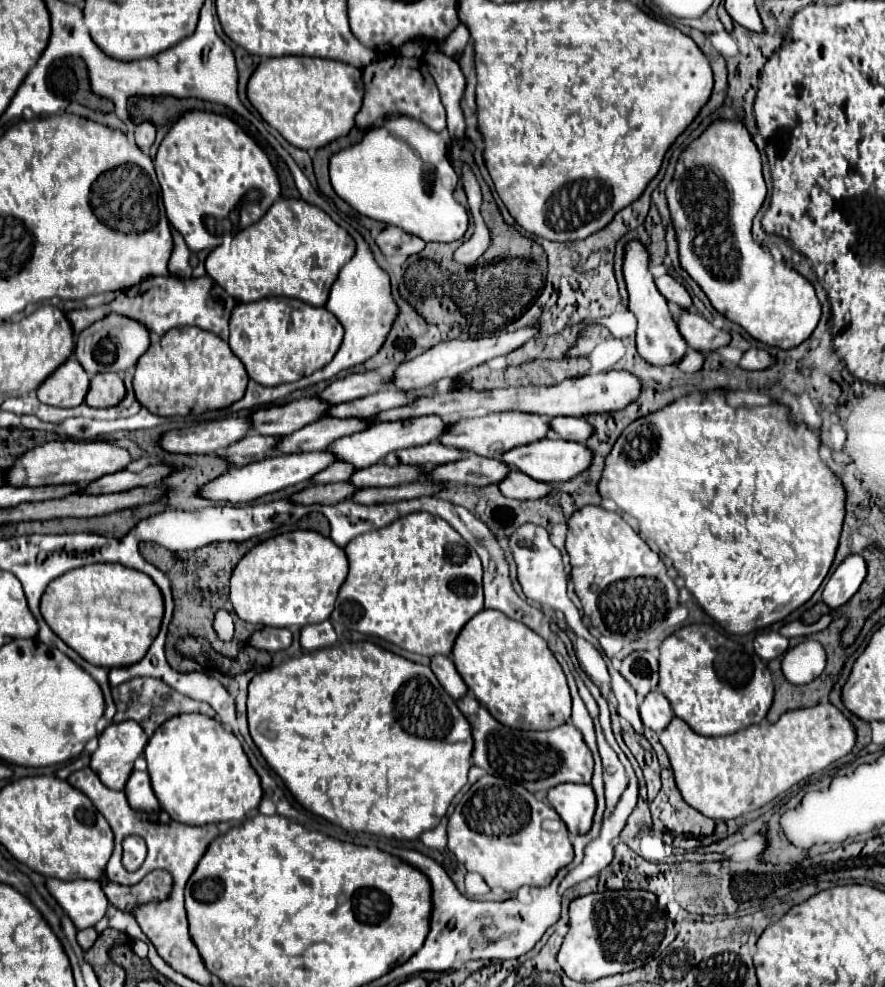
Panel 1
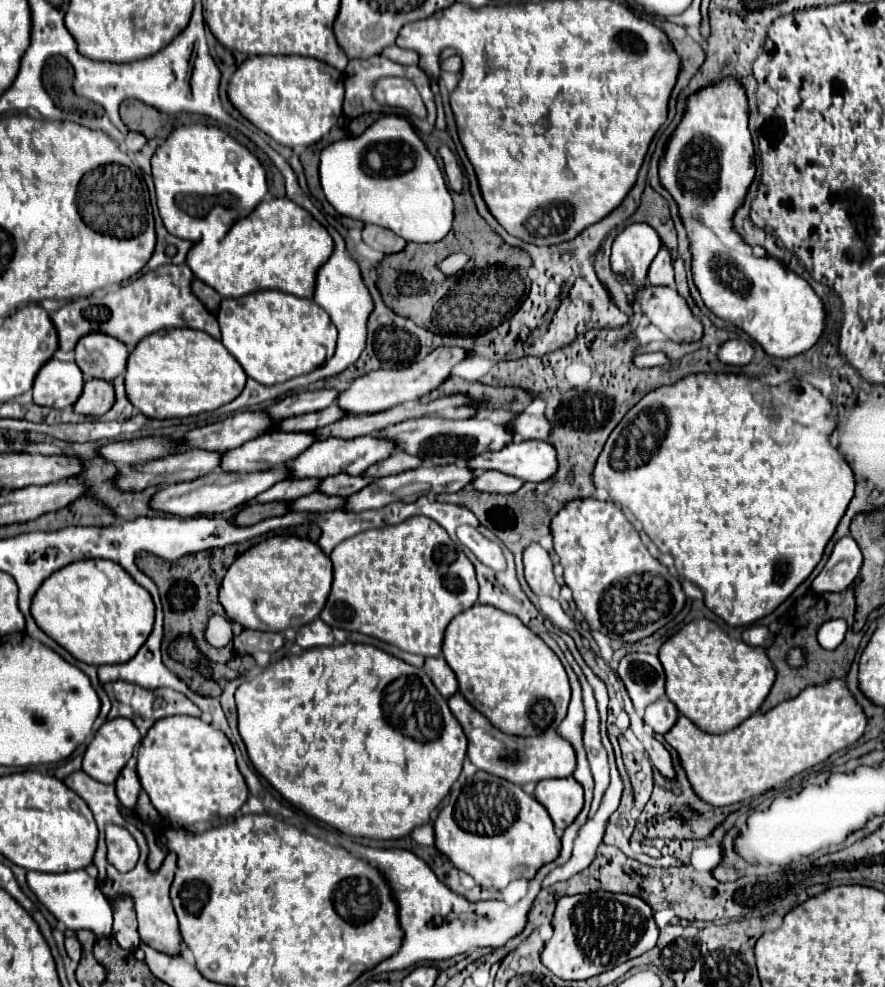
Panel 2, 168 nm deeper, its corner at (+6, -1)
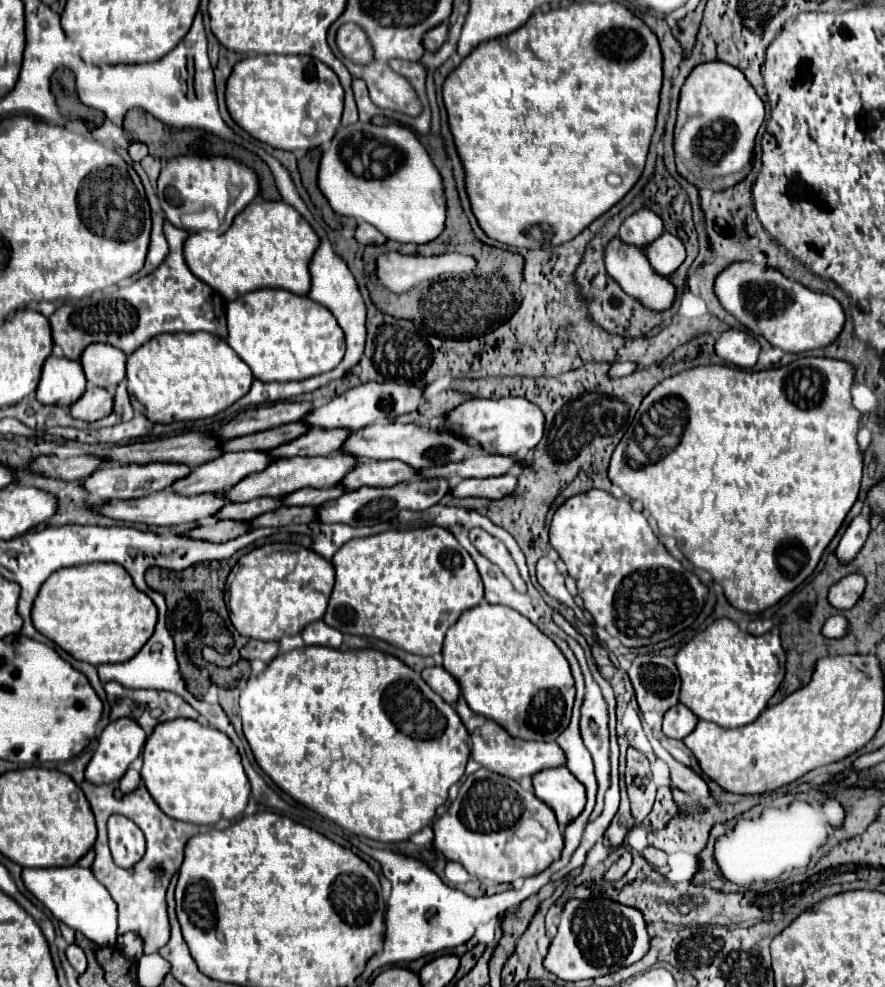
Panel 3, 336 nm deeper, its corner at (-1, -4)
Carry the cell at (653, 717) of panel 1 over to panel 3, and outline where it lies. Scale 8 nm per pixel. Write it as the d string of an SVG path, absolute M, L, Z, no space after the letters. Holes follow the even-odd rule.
M679 703L677 707L671 707L665 713L663 733L673 739L685 739L697 727L697 723L699 723L697 715L693 715L693 711L689 711L685 705Z

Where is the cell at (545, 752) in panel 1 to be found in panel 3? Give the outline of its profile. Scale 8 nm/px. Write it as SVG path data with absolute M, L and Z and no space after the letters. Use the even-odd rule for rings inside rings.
M463 697L457 699L455 711L459 713L463 725L469 731L469 737L471 737L471 757L477 763L481 763L485 769L493 771L493 773L499 773L503 777L511 777L511 779L519 781L523 775L535 775L541 769L565 765L565 755L563 755L561 747L555 741L545 743L545 741L523 741L523 739L515 739L505 729L501 729L497 723L493 723L491 719L485 719L483 715L473 713L469 709L469 705L465 703Z

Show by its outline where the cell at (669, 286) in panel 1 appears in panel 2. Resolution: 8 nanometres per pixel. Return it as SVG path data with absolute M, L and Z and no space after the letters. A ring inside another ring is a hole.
M662 246L658 256L654 258L654 262L650 264L648 270L648 280L650 284L658 286L658 284L666 284L670 288L674 288L674 268L672 268L672 260L670 260L670 252Z

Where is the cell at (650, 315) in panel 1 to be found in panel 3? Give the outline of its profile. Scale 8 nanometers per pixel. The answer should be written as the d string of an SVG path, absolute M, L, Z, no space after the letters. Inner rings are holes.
M639 209L633 215L629 215L621 229L619 229L619 237L625 243L631 243L639 249L643 249L647 243L651 243L653 239L657 239L663 233L663 221L661 217L651 211L651 209Z

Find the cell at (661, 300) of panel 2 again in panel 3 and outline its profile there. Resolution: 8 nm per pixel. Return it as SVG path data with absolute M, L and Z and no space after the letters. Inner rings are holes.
M613 237L611 241L605 243L605 259L603 261L605 261L607 273L613 275L613 279L623 287L623 291L633 295L641 303L645 303L645 307L649 307L653 311L663 311L673 305L675 287L665 277L661 277L653 271L653 267L649 265L649 259L645 259L645 253L641 249L629 247L629 243L621 243L621 239Z

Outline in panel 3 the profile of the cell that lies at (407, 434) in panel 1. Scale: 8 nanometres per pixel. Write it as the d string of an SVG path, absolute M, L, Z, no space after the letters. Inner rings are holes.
M335 453L331 457L277 459L277 461L269 463L269 467L265 467L265 471L259 471L257 475L247 475L245 479L241 479L241 483L237 483L237 487L231 487L223 495L229 495L229 501L233 501L233 503L239 503L239 501L245 503L245 501L257 499L257 497L289 495L303 487L333 487L333 483L343 479L343 475L347 475L347 471L351 471L351 467L355 463L357 463L357 459L353 459L351 455L341 455L341 453Z

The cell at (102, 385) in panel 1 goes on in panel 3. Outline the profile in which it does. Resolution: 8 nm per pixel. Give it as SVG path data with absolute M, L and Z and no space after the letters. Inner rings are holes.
M89 387L71 407L69 415L81 421L97 421L113 411L113 395L101 387Z

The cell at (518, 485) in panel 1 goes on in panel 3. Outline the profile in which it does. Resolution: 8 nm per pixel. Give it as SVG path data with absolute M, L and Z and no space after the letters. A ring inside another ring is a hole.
M507 473L501 477L489 477L489 479L463 479L455 487L451 487L449 495L453 497L485 497L485 499L501 499L509 495L517 485L515 475Z

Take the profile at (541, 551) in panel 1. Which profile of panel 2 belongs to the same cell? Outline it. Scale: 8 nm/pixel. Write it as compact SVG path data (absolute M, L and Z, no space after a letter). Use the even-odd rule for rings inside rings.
M530 544L524 548L524 578L536 596L556 598L562 608L572 616L568 602L560 596L560 586L552 572L550 554L540 544Z

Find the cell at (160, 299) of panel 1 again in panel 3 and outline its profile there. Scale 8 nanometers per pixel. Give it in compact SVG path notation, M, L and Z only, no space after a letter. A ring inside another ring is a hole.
M165 219L163 233L169 243L169 255L153 273L137 279L129 287L97 291L79 301L65 301L55 309L49 319L53 343L63 349L67 359L79 359L83 349L91 343L107 343L125 351L125 355L131 355L143 343L161 333L207 331L221 339L227 337L223 313L219 315L215 309L215 291L197 279L183 259L187 231L173 227Z

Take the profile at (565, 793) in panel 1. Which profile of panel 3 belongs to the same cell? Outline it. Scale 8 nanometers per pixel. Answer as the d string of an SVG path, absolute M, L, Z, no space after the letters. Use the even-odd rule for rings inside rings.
M563 765L533 775L533 787L535 795L553 809L561 829L585 807L585 787Z

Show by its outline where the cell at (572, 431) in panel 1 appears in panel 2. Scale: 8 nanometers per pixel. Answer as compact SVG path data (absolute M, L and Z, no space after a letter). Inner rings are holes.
M518 414L510 430L518 434L522 440L546 440L550 436L550 422L546 422L544 414Z

